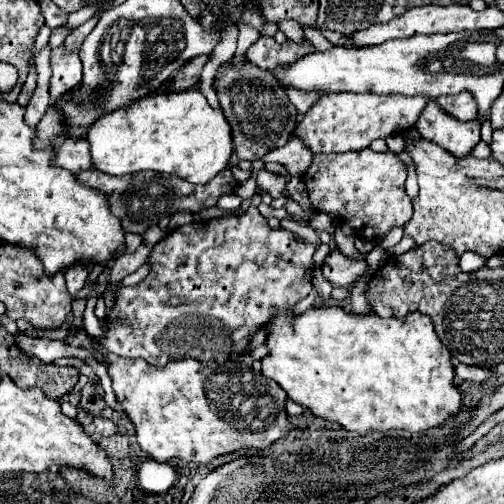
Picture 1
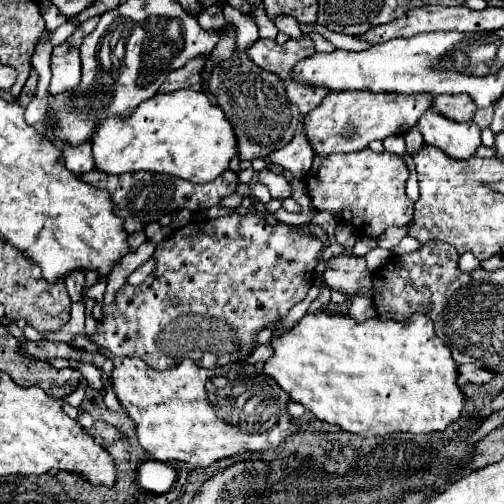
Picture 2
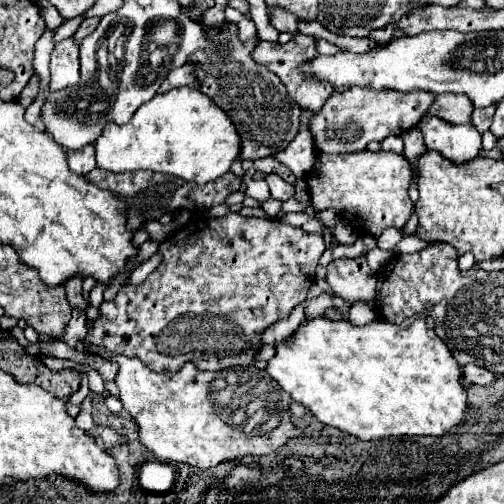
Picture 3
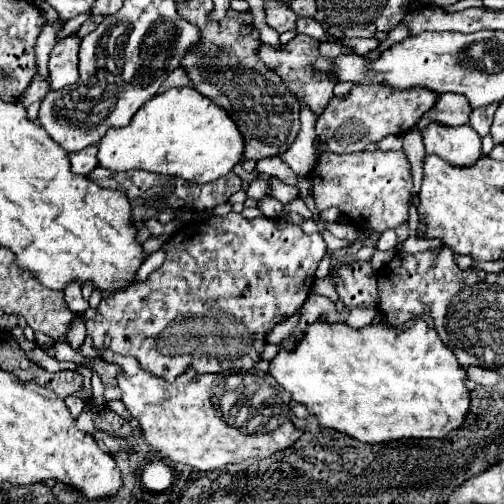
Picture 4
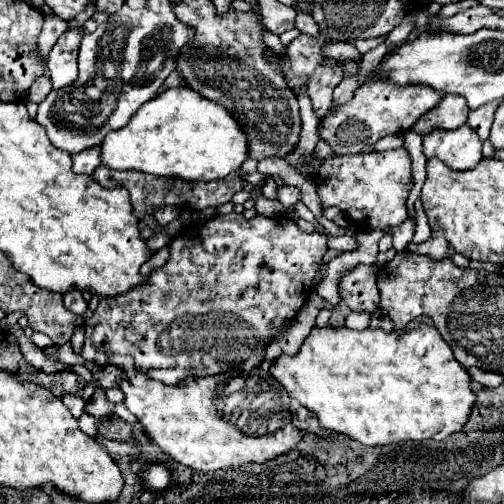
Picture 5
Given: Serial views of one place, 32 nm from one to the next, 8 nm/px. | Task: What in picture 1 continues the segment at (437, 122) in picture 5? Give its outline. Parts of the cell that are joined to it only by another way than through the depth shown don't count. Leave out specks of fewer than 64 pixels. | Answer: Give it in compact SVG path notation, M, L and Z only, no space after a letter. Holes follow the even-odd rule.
M462 92L456 96L440 96L436 98L436 102L444 112L448 112L450 116L456 116L456 120L468 122L468 120L474 120L478 114L476 100L468 92Z

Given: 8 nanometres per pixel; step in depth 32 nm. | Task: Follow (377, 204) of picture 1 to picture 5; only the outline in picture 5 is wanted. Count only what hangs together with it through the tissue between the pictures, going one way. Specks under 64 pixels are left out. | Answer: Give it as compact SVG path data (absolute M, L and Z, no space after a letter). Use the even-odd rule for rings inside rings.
M406 148L326 158L322 160L322 168L316 174L316 186L318 196L322 198L322 206L338 206L354 222L370 220L372 230L398 226L408 216L406 200L412 190L410 164L412 160Z

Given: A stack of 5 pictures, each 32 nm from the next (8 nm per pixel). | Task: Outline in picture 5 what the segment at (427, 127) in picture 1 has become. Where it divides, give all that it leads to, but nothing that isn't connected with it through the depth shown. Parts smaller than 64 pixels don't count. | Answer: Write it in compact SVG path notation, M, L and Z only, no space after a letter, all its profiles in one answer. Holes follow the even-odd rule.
M468 124L450 132L432 130L428 136L424 136L422 152L426 158L438 158L458 172L474 168L480 158L484 158L482 140Z

